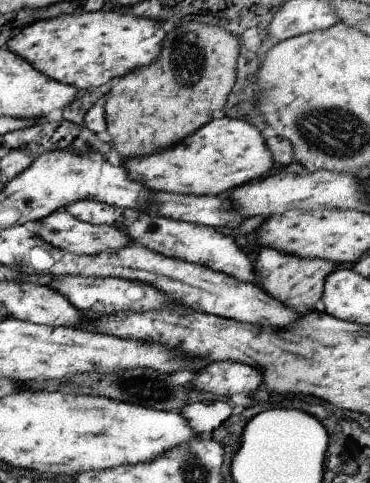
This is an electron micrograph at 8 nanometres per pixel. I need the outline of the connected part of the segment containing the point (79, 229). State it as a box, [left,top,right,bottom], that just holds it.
[25,209,133,255]

